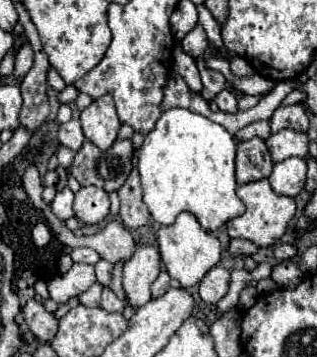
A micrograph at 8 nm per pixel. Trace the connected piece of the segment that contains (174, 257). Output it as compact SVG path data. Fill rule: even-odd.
M181 212L171 226L159 228L157 244L161 250L161 260L163 260L165 270L169 272L171 278L179 280L179 284L183 288L191 288L191 286L199 284L199 280L205 276L205 272L209 272L209 268L213 268L221 258L219 240L211 232L203 230L191 212Z

